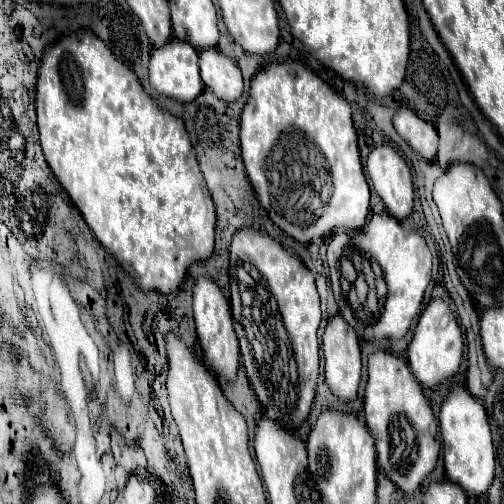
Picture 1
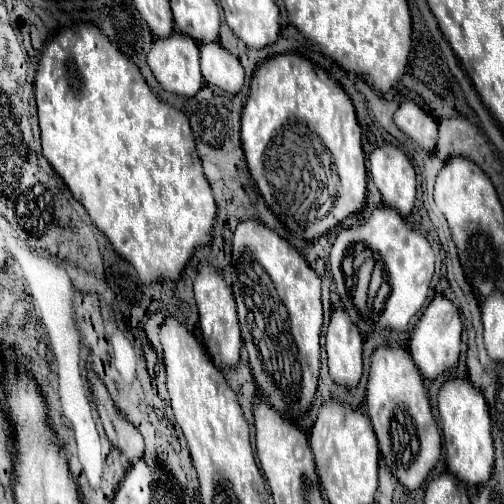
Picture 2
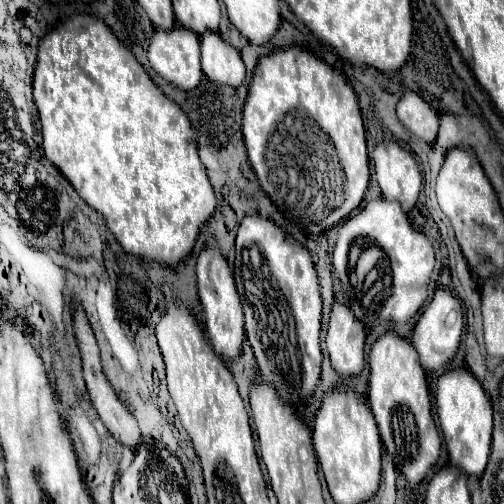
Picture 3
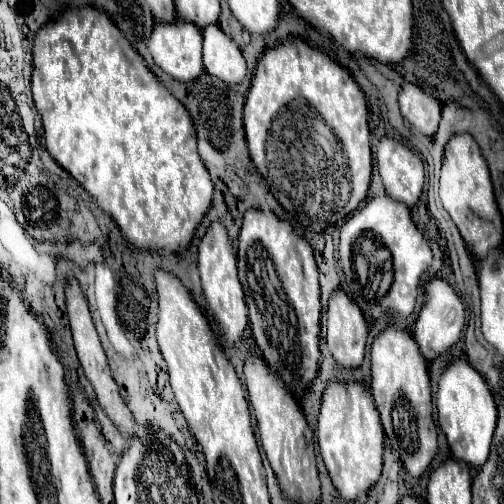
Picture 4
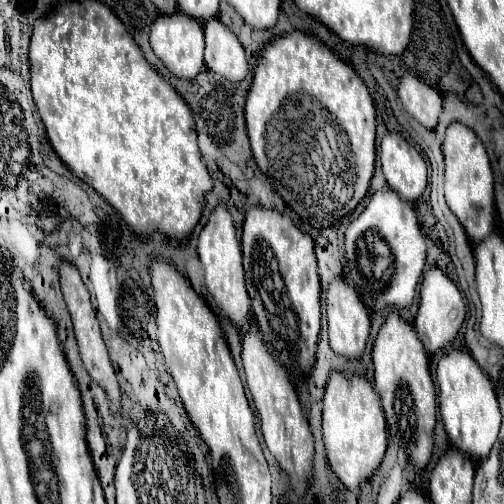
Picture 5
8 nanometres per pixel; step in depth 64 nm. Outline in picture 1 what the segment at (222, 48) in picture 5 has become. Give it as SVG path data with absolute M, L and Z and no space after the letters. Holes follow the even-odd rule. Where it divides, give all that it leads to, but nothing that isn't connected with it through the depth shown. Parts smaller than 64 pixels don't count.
M220 50L200 52L200 78L222 102L234 102L242 96L242 72L238 64Z

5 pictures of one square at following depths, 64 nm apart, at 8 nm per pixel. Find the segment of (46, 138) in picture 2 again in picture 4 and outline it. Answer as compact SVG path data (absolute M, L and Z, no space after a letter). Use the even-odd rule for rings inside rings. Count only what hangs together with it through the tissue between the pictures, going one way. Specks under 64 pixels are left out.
M91 6L66 10L58 20L38 30L32 96L42 116L46 150L110 214L128 244L158 254L178 254L188 248L214 194L210 174L196 152L194 124L184 106L156 80L142 56L104 12Z

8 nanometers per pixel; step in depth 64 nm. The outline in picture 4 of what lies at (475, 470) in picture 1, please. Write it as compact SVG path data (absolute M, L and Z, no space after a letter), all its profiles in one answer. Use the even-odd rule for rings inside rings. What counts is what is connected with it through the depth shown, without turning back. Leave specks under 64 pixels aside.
M456 360L446 366L438 382L436 408L438 408L438 424L446 434L452 458L466 462L470 468L480 468L490 454L498 412L484 378L468 364L468 360Z

